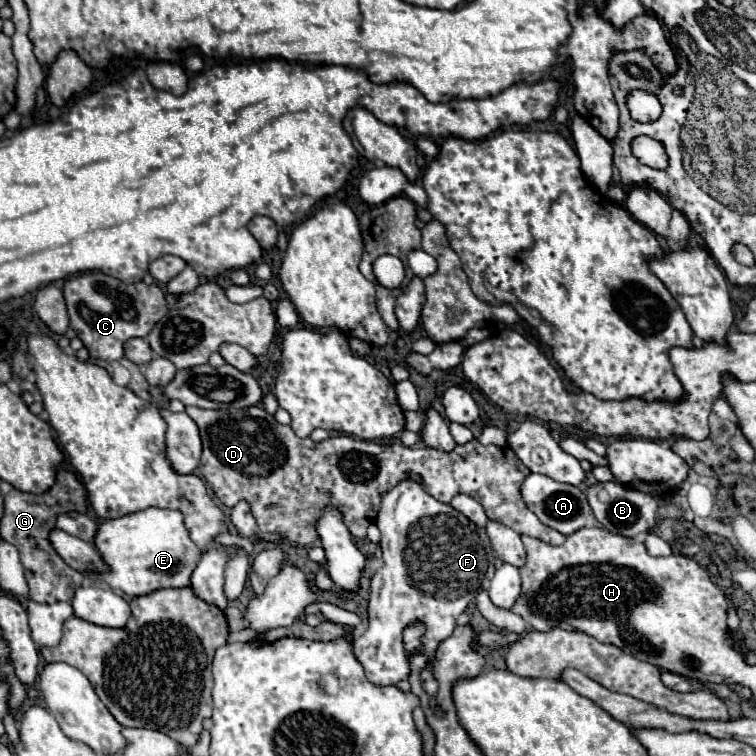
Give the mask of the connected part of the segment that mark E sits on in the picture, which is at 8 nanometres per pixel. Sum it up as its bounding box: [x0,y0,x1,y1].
[94,508,202,596]

